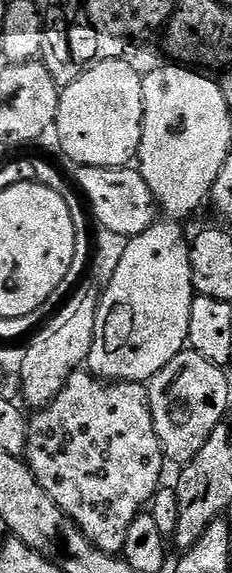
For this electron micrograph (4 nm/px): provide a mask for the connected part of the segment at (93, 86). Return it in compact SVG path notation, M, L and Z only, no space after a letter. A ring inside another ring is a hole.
M123 58L93 63L91 67L81 71L74 82L61 90L54 132L56 131L56 139L60 142L61 153L72 162L72 165L127 168L136 159L142 141L144 120L142 75L128 62L127 58Z

